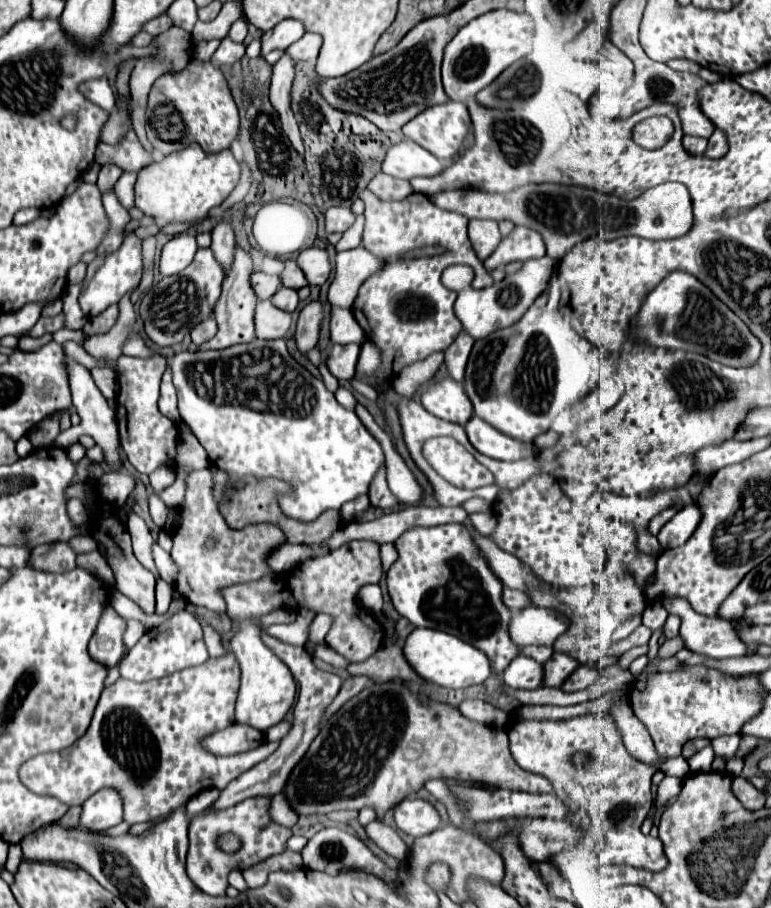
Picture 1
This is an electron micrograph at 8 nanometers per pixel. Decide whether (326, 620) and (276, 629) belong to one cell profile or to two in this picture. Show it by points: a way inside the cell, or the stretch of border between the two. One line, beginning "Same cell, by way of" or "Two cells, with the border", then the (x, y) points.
Two cells, with the border (307, 645), (310, 636), (310, 627), (312, 621), (314, 621), (315, 618), (317, 618), (317, 614)

